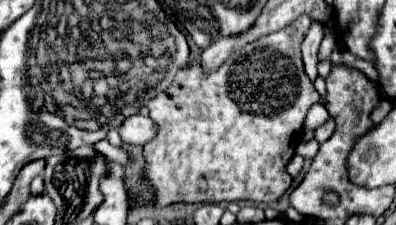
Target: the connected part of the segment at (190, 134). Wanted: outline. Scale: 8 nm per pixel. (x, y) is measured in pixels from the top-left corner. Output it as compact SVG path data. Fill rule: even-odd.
M307 16L293 20L287 28L267 34L241 50L237 50L221 68L203 72L199 62L179 70L173 84L147 102L149 118L157 124L153 140L143 144L145 170L149 182L157 190L157 204L171 202L275 202L291 186L293 178L285 166L295 154L295 146L303 136L303 120L311 104L319 102L319 94L307 80L301 62L301 42L311 26Z

